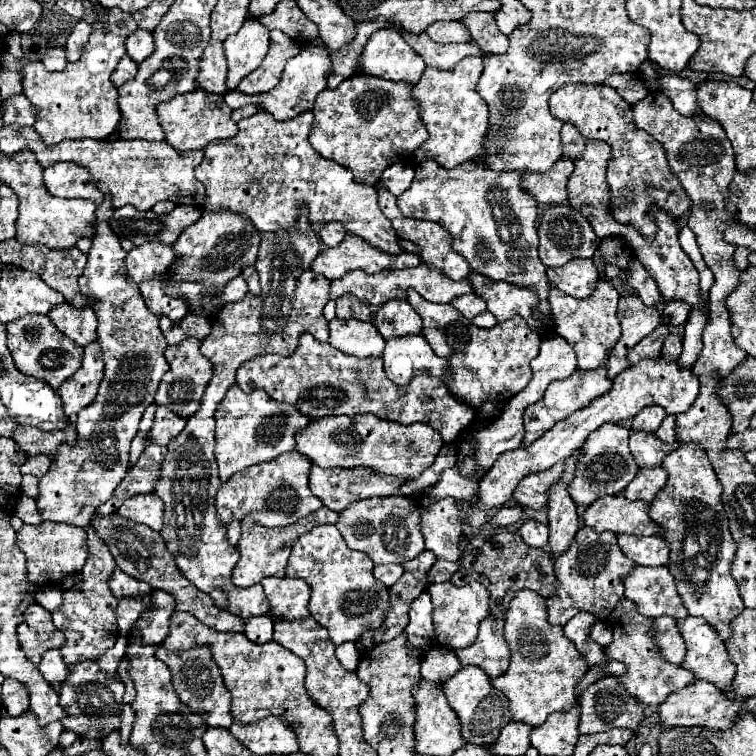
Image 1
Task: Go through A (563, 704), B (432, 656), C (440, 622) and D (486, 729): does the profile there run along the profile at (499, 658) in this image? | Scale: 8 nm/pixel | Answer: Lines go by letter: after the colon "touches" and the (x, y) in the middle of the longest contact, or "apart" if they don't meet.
A: touches (508, 649)
B: touches (459, 658)
C: touches (476, 636)
D: touches (479, 667)

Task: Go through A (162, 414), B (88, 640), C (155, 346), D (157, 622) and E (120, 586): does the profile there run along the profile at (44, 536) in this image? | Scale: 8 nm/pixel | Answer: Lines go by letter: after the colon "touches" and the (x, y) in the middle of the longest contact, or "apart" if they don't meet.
A: apart
B: touches (87, 550)
C: touches (65, 523)
D: apart
E: apart

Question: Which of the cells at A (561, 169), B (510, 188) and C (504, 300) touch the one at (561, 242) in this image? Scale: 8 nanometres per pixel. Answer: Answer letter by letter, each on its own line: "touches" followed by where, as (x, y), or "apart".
A: touches (559, 203)
B: touches (538, 245)
C: apart

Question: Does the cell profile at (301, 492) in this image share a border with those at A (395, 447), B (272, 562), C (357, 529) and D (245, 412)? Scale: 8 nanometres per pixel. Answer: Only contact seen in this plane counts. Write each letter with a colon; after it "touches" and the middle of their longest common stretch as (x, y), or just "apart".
A: touches (305, 456)
B: touches (278, 526)
C: apart
D: touches (258, 463)

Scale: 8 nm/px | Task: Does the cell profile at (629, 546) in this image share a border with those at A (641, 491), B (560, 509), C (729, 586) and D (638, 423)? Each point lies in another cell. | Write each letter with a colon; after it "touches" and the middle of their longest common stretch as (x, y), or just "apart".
A: apart
B: apart
C: touches (669, 548)
D: apart

